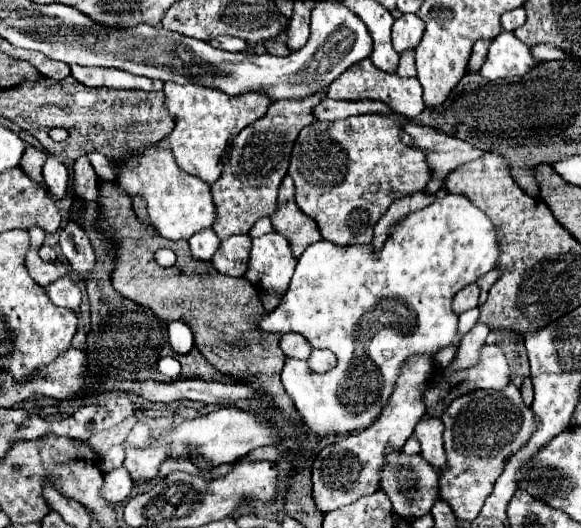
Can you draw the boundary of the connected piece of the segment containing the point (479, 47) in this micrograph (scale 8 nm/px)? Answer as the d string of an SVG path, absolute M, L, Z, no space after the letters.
M478 40L478 42L474 44L468 70L472 70L472 72L478 72L478 70L480 70L480 66L482 66L484 60L486 60L486 54L488 54L490 44L492 44L492 40Z

